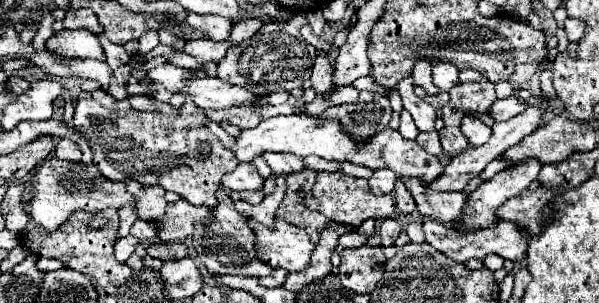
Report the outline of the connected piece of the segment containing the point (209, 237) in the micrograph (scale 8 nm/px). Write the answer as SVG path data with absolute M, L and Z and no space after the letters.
M217 188L215 192L217 198L217 206L211 210L211 214L199 222L195 222L195 230L193 230L193 248L197 258L205 264L207 270L217 272L217 274L235 274L235 276L267 276L271 274L271 266L267 266L265 262L257 262L255 258L255 246L253 246L253 234L247 226L247 218L241 216L235 206L233 200L229 198L229 194L223 188Z

